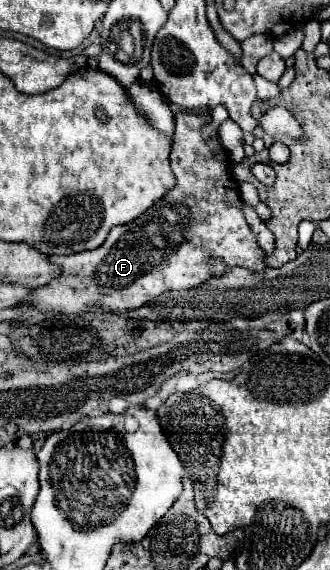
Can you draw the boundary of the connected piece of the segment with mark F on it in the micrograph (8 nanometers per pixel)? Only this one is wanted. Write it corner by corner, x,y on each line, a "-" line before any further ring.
178,111
174,115
176,119
176,131
174,131
174,143
170,151
170,165
176,175
176,185
164,199
156,201
148,211
144,211
136,221
118,225
108,233
108,239
94,251
84,251
76,255
56,255
50,257
52,263
62,267
62,277
54,279
50,285
38,287
32,295
30,303
22,303
20,309
36,307
38,311
56,311
64,315
78,315
88,311
128,311
138,309
158,297
164,291
180,291
198,287
200,283
208,281
212,277
212,265
210,259
220,259
226,263
226,267
244,267
252,273
260,273
266,269
266,253
256,241
256,235
252,233
250,225
244,219
244,213
240,209
240,183
232,179
232,159
226,153
226,149
220,143
218,135
212,135
210,139
202,137
202,127
212,121
210,113
188,113

